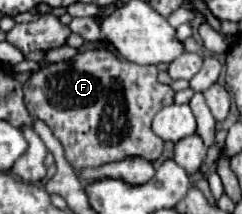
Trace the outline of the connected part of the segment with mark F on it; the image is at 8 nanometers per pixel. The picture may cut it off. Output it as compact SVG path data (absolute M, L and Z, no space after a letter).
M109 48L79 52L71 62L47 64L25 82L29 114L53 130L65 148L65 158L77 170L97 168L127 156L159 158L163 140L151 130L151 120L157 108L171 102L173 90L157 80L157 66L127 62Z

